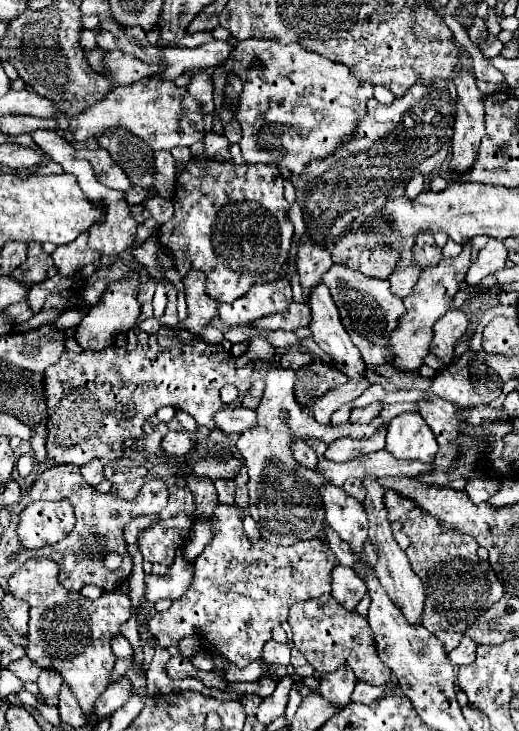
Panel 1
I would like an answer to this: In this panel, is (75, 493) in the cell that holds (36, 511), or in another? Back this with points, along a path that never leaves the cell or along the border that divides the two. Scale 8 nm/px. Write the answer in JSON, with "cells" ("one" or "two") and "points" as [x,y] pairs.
{"cells":"two","points":[[30,502],[37,500],[49,500],[50,502],[68,500],[76,518],[74,528],[68,533],[67,537],[64,537],[59,543],[42,548]]}

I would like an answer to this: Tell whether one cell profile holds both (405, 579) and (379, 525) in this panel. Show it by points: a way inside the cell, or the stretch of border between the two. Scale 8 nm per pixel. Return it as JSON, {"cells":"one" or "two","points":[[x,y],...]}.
{"cells":"one","points":[[390,552]]}

